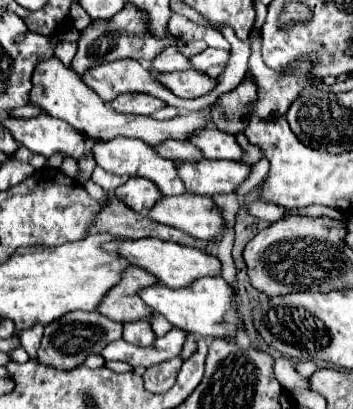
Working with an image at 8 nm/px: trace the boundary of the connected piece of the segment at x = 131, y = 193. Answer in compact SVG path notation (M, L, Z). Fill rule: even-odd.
M131 177L125 185L117 187L115 195L125 205L143 215L147 215L153 209L153 203L157 203L157 199L161 199L161 191L157 191L157 185L153 181L137 177Z

